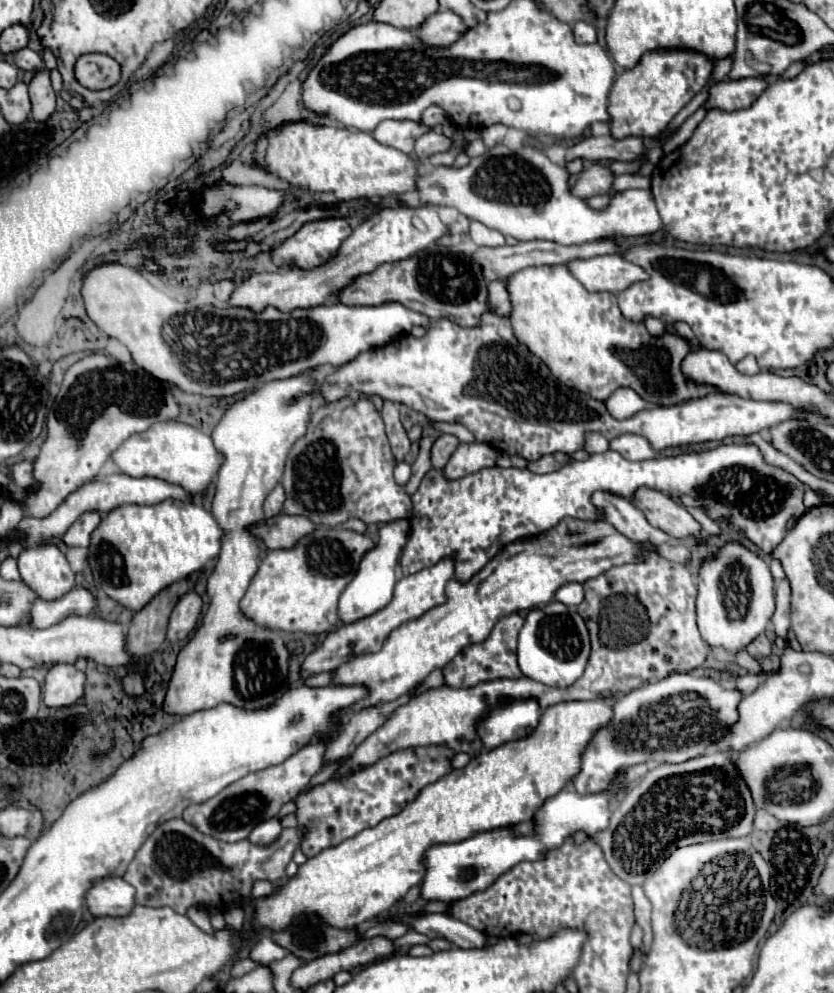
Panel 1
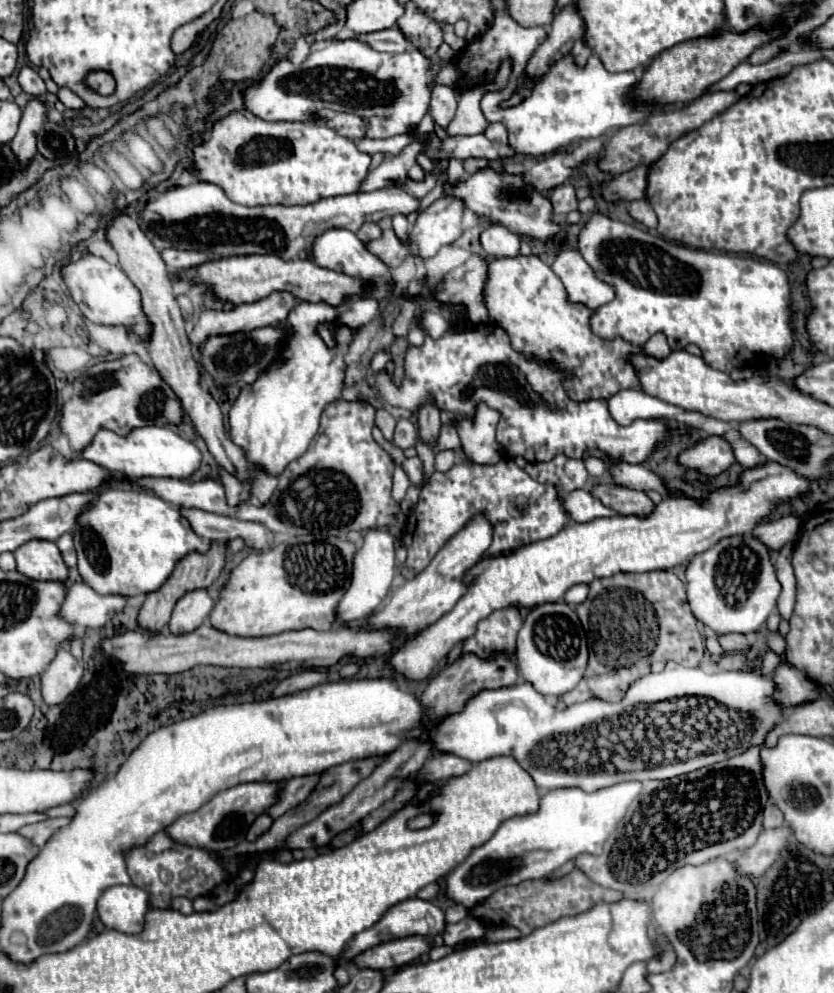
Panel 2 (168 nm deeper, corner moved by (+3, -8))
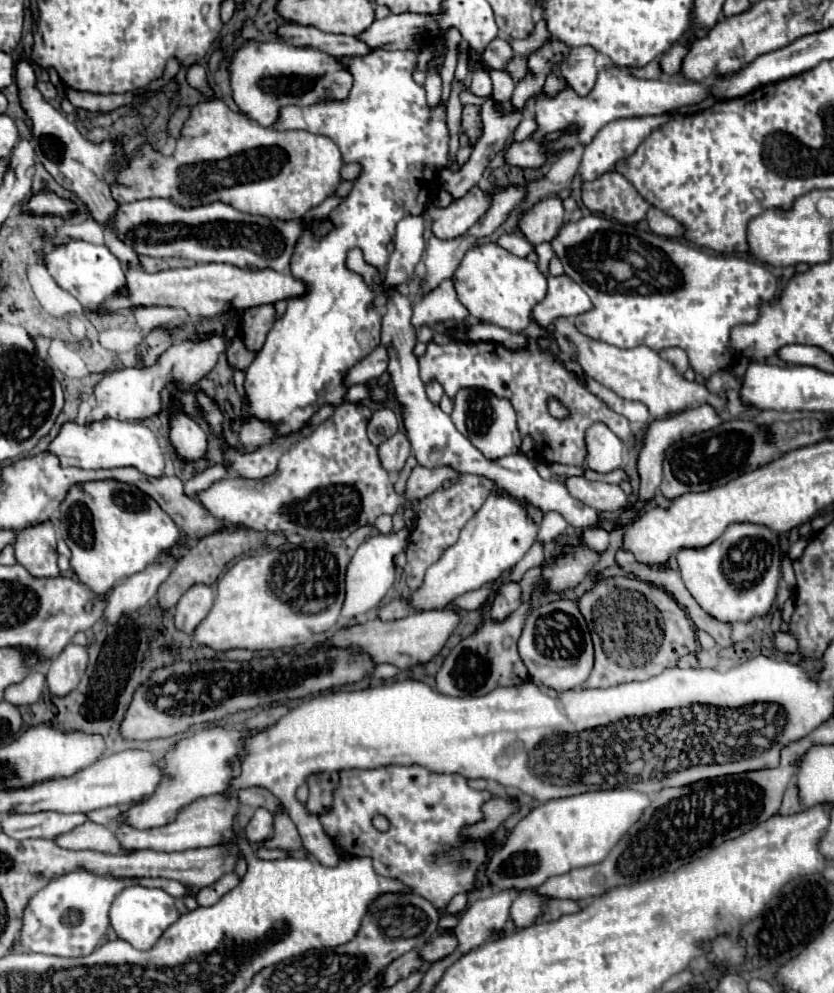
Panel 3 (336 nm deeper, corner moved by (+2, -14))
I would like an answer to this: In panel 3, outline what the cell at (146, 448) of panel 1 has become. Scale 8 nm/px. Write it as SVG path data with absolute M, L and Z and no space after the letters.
M101 419L83 425L75 421L67 421L61 425L57 437L49 443L47 451L59 457L61 467L79 467L79 469L135 467L145 475L159 477L165 465L165 459L159 453L159 443L155 439L155 433L145 425L141 425L139 421Z

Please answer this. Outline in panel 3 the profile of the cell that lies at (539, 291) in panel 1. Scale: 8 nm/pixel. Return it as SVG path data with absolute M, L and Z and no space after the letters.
M485 243L465 253L451 279L457 299L461 299L475 319L489 321L515 333L525 333L529 339L549 337L549 333L553 333L553 325L543 329L539 323L531 321L531 309L547 295L547 279L535 263L515 257L497 243Z

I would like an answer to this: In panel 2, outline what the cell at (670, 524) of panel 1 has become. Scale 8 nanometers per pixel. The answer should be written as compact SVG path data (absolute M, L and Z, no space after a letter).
M600 483L594 487L592 491L606 507L614 509L618 515L636 515L636 517L648 517L648 513L652 513L652 509L656 509L656 505L652 503L652 499L642 493L642 491L634 491L616 483Z

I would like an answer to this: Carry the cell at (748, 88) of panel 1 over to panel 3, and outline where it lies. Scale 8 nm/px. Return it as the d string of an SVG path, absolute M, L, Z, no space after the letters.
M657 115L657 117L649 117L649 119L617 119L609 125L605 125L597 135L595 139L585 145L585 151L583 151L583 159L581 159L581 165L579 165L579 175L583 181L593 181L597 179L599 175L603 175L605 171L613 171L615 165L633 155L633 151L641 145L641 141L653 131L657 129L659 125L663 125L671 115Z

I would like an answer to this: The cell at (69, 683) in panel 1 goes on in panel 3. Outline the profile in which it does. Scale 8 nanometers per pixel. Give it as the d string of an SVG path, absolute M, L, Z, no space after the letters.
M69 643L55 659L51 659L47 669L47 685L51 695L63 697L71 693L85 673L87 659L87 647L73 643Z

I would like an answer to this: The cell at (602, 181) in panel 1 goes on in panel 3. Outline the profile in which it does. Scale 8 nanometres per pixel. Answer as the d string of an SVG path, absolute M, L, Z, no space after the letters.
M547 197L517 217L517 231L531 243L551 241L563 225L565 209L559 197Z

